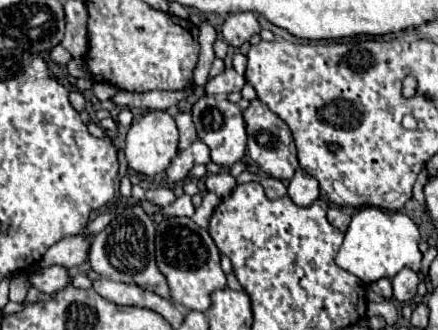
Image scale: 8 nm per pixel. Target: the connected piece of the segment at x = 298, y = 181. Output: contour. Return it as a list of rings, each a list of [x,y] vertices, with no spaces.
[[[297,169],[293,179],[289,181],[287,187],[287,195],[301,207],[307,207],[309,203],[313,203],[319,197],[319,183],[317,179],[313,179],[309,173]]]

